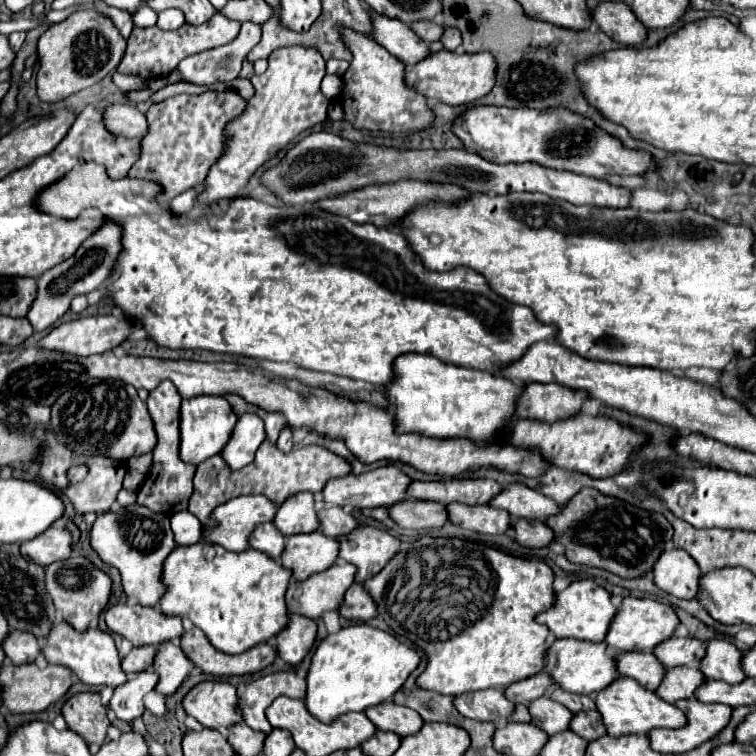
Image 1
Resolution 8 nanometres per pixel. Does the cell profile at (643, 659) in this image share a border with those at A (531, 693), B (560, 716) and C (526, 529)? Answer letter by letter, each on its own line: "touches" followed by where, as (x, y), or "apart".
A: apart
B: apart
C: apart

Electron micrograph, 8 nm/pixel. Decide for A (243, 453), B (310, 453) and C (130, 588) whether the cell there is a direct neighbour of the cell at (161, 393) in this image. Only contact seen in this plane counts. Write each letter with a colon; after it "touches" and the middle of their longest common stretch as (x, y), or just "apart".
A: apart
B: touches (193, 488)
C: touches (152, 509)

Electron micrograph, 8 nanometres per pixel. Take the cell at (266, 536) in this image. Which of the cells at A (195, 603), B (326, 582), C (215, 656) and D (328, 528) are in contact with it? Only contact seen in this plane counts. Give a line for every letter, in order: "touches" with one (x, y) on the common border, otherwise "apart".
A: touches (263, 553)
B: apart
C: apart
D: apart

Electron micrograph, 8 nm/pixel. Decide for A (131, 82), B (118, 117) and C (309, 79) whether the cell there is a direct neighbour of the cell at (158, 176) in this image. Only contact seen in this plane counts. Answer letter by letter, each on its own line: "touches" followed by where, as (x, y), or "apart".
A: apart
B: touches (148, 124)
C: touches (225, 142)

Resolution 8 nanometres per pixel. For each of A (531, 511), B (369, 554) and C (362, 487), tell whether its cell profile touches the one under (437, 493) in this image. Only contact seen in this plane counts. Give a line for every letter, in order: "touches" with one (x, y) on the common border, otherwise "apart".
A: touches (494, 495)
B: apart
C: touches (406, 489)

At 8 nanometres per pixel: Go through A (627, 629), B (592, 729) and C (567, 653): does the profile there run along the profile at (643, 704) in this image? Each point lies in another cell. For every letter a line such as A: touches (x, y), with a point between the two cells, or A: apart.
A: apart
B: touches (601, 719)
C: touches (606, 685)

